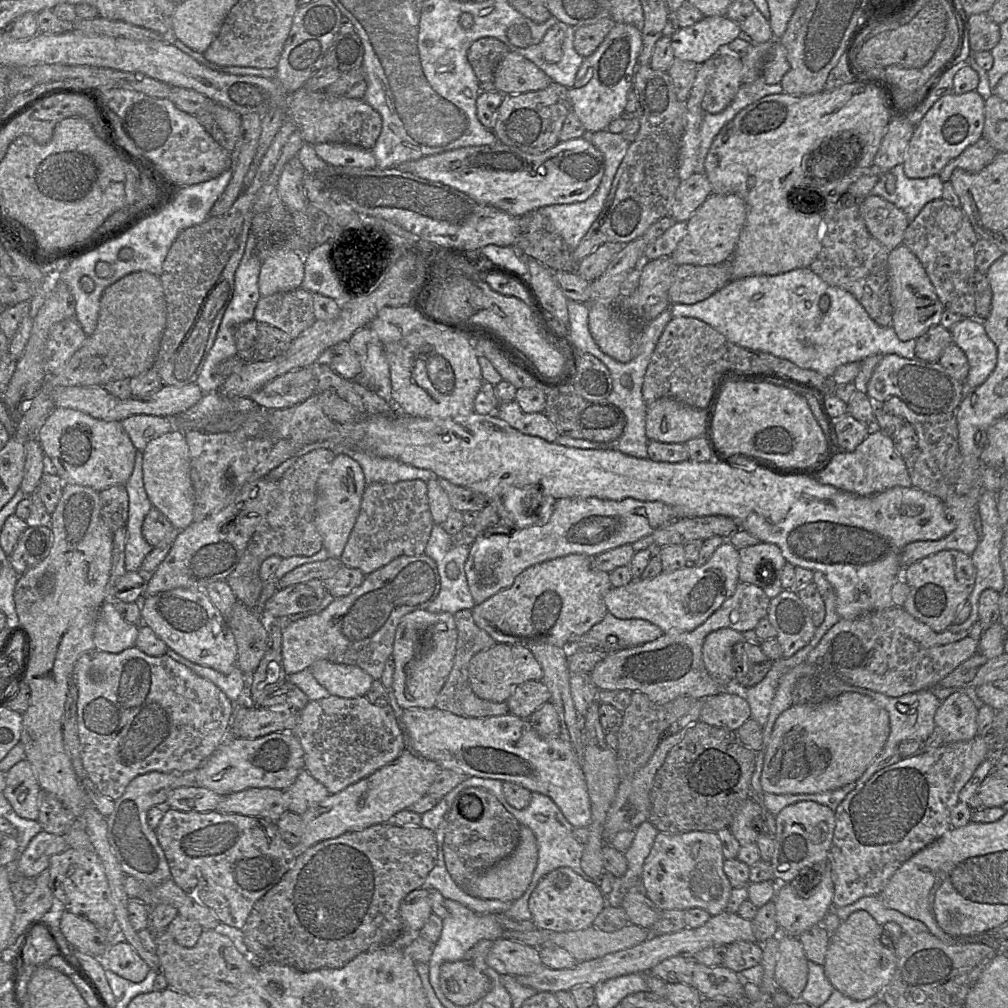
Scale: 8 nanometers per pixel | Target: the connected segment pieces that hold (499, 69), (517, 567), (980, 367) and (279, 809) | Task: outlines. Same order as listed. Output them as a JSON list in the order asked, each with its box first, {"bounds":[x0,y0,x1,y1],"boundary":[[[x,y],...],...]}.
[{"bounds":[492,51,552,95],"boundary":[[[510,51],[497,65],[492,83],[496,91],[505,95],[543,90],[552,80],[532,61]]]},{"bounds":[465,497,678,604],"boundary":[[[568,497],[556,500],[547,523],[523,529],[499,523],[482,531],[469,546],[465,575],[476,604],[509,587],[528,567],[569,554],[594,557],[607,550],[633,544],[678,519],[674,507],[659,501],[633,498],[604,500]]]},{"bounds":[950,318,997,389],"boundary":[[[962,318],[950,329],[952,343],[966,355],[969,371],[964,381],[966,389],[981,385],[997,363],[997,347],[987,335],[983,322],[977,318]]]},{"bounds":[216,788,288,821],"boundary":[[[248,788],[222,797],[216,811],[277,821],[288,810],[284,790]]]}]

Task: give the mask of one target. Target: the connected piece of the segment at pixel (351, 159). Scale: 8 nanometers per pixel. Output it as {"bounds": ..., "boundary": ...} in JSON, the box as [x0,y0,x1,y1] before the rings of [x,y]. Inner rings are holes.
{"bounds":[314,143,376,169],"boundary":[[[334,143],[314,145],[317,155],[328,165],[371,169],[376,168],[376,160],[371,150],[361,147]]]}

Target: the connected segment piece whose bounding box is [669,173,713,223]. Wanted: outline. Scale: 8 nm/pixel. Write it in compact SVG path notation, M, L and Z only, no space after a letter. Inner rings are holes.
M692 174L687 180L681 181L677 188L669 216L676 223L687 223L712 193L711 184L705 174Z

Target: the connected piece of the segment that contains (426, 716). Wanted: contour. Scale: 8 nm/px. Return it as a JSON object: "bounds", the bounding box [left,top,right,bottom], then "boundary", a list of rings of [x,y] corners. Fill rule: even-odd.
{"bounds":[400,707,591,828],"boundary":[[[437,707],[404,709],[400,725],[405,733],[406,748],[422,758],[436,762],[441,769],[458,771],[467,777],[481,777],[511,782],[532,793],[548,796],[558,806],[574,828],[588,828],[591,821],[591,801],[581,759],[561,736],[541,737],[528,719],[512,714],[490,717],[462,717]]]}

